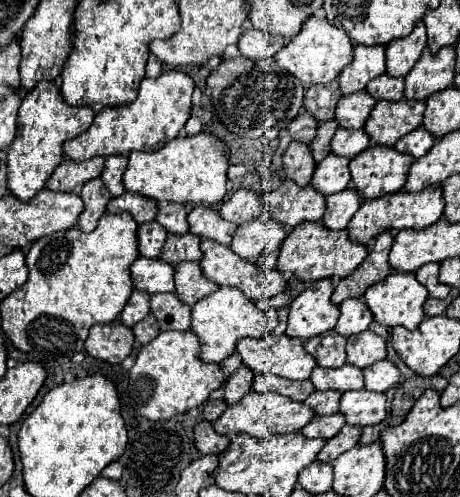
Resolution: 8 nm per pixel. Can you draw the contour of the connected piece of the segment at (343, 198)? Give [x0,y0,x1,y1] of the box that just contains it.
[324,188,362,230]

